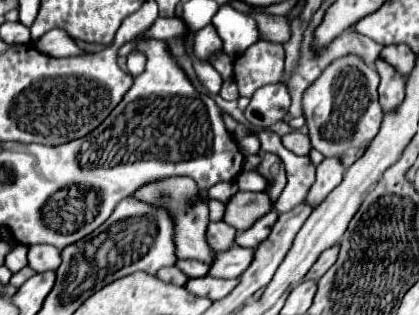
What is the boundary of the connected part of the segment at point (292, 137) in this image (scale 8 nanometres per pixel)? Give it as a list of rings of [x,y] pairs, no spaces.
[[[292,131],[292,133],[284,135],[284,137],[282,137],[282,145],[284,145],[286,149],[290,149],[292,153],[296,153],[296,155],[308,155],[308,151],[312,149],[308,135],[298,133],[298,131]]]

